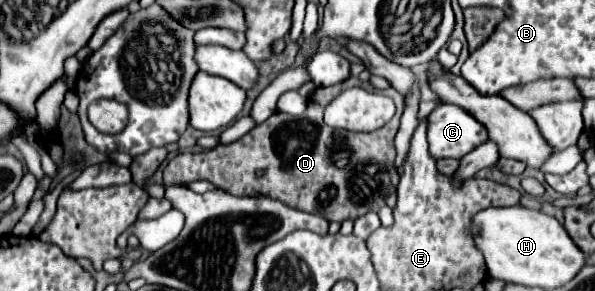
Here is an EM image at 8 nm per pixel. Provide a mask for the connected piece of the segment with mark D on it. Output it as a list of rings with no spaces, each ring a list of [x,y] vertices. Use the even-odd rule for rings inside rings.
[[[344,81],[334,87],[316,87],[308,97],[306,111],[298,117],[278,111],[234,143],[218,145],[202,153],[178,153],[164,169],[164,187],[188,187],[188,183],[204,179],[236,197],[268,195],[290,207],[318,213],[328,221],[340,223],[344,219],[358,219],[368,211],[380,211],[386,205],[388,193],[398,187],[394,135],[400,127],[404,99],[394,89],[386,89],[386,95],[392,97],[396,105],[394,117],[372,133],[350,133],[332,129],[322,121],[326,105],[344,89]],[[256,169],[264,169],[262,179],[256,177]]]

